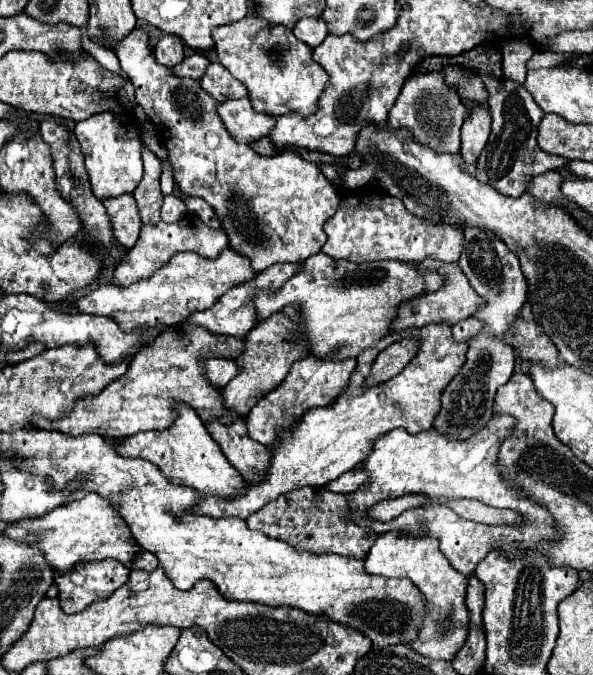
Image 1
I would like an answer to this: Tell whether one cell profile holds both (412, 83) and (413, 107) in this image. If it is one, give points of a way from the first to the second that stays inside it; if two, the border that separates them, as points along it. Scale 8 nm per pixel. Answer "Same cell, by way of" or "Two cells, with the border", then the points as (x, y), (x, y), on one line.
Same cell, by way of (420, 97)

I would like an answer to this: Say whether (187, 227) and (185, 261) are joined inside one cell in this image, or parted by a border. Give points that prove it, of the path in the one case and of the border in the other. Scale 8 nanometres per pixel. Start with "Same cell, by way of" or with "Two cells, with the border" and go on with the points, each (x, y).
Two cells, with the border (114, 281), (117, 285), (129, 286), (134, 282), (149, 278), (153, 271), (169, 262), (180, 252), (195, 252), (204, 258), (215, 260), (229, 247)

